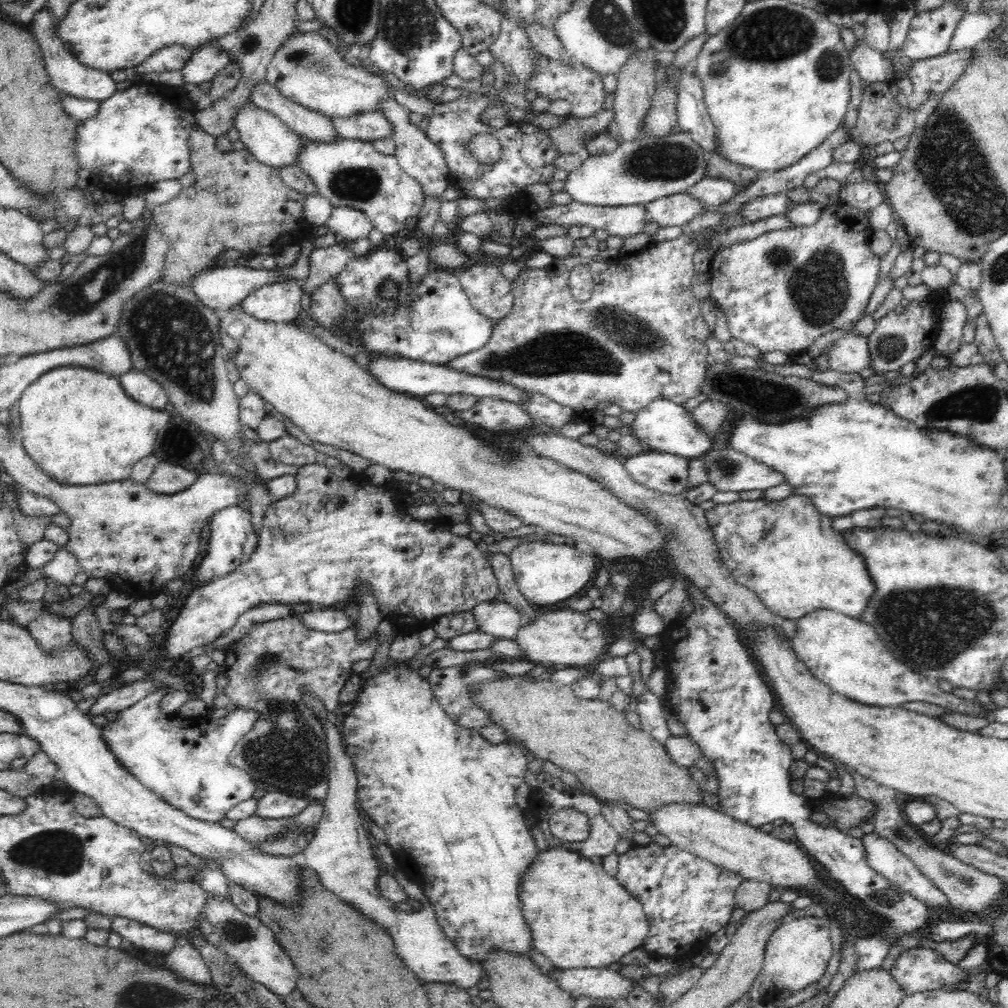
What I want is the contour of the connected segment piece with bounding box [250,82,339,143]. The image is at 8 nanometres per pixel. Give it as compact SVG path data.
M268 82L256 84L250 98L257 108L276 116L303 139L314 143L330 143L339 138L330 119L292 102Z

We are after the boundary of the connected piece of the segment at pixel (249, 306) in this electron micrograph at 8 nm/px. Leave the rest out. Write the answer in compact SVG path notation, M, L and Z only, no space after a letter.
M296 279L261 285L240 302L240 307L244 313L258 320L299 322L304 314L300 306L303 283L304 280Z

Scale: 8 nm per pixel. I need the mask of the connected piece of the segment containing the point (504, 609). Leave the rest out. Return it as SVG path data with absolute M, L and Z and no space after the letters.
M484 602L472 612L479 631L488 635L516 641L516 634L523 628L519 610L506 602Z

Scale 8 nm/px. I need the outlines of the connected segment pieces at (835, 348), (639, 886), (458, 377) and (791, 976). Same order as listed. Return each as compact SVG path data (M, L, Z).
M848 333L824 348L830 369L836 372L856 372L870 368L872 357L868 337Z
M650 842L647 845L633 846L628 852L619 855L618 882L643 906L649 929L642 948L653 957L681 958L690 960L705 946L709 936L728 926L733 910L736 908L735 894L744 880L741 874L715 866L676 845L660 846Z
M371 356L369 372L371 373L370 376L385 388L421 399L434 393L442 393L445 395L468 394L474 397L499 398L500 400L507 400L508 402L522 405L531 396L530 393L526 393L524 390L512 384L505 384L502 381L488 377L460 372L448 364L439 365L412 359L396 359L390 356Z
M808 915L802 918L791 917L775 928L766 945L761 972L775 984L776 991L802 990L820 980L832 956L830 923L832 920L827 916Z

